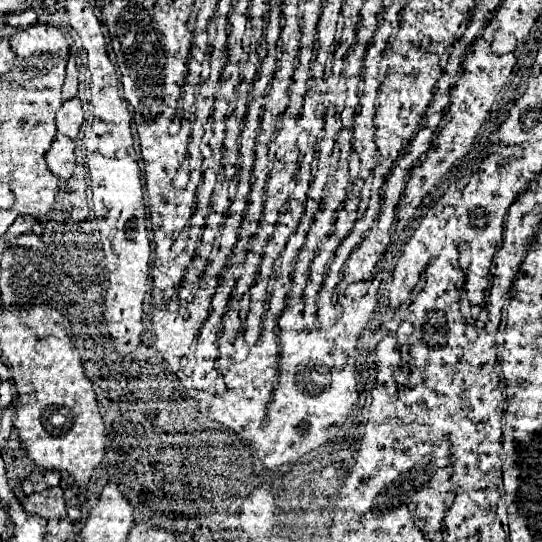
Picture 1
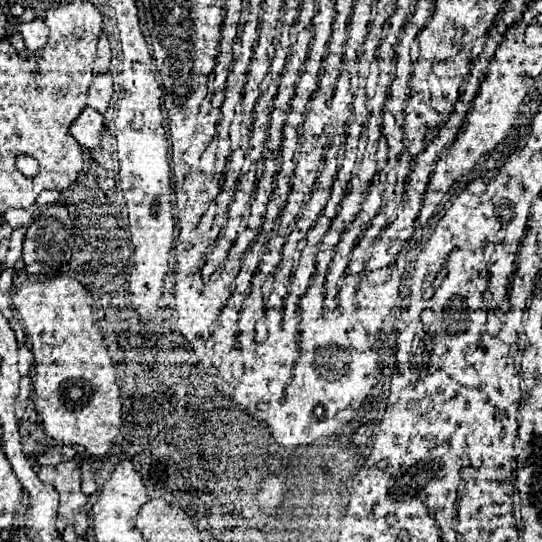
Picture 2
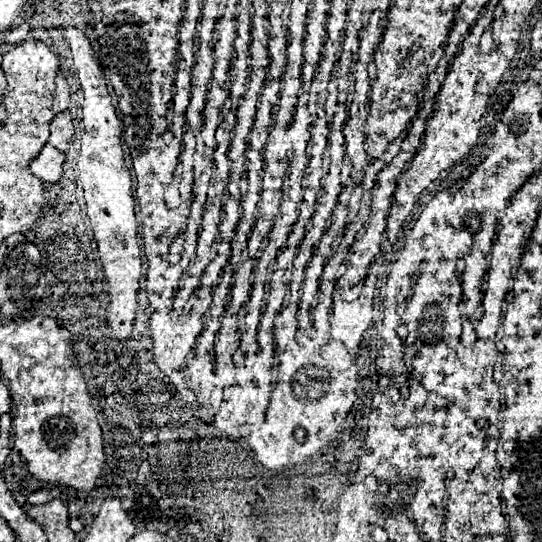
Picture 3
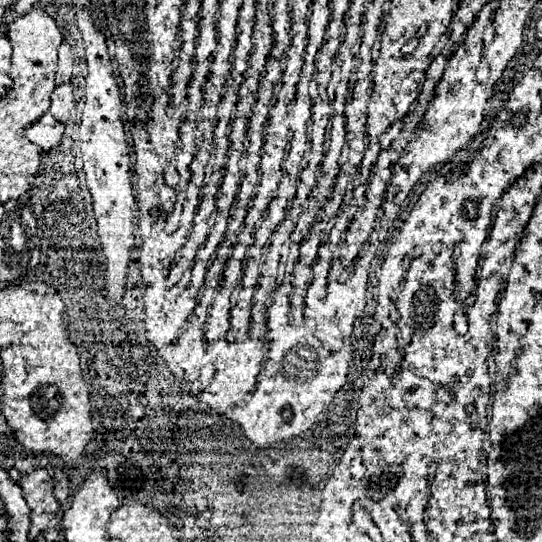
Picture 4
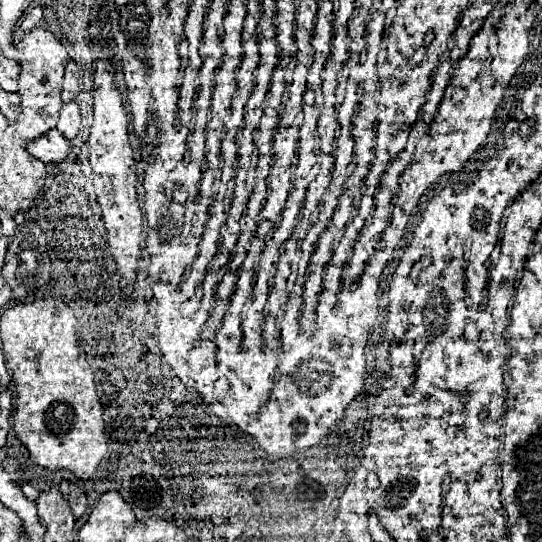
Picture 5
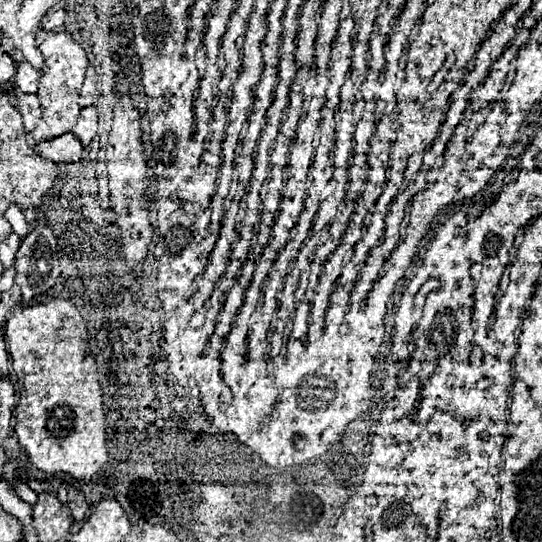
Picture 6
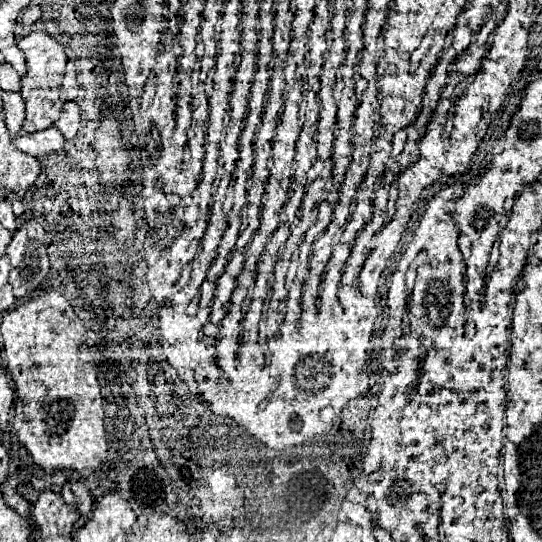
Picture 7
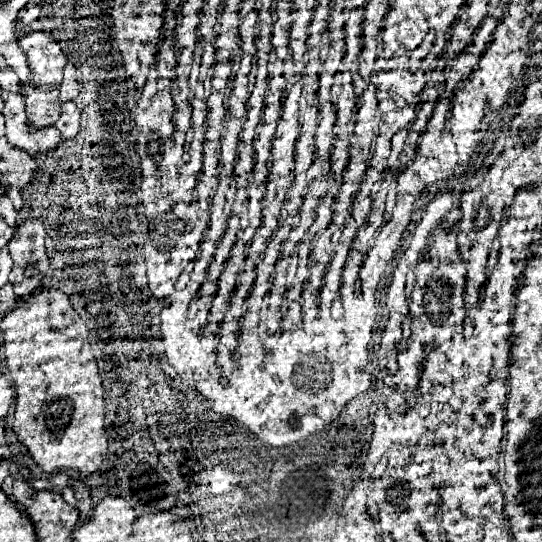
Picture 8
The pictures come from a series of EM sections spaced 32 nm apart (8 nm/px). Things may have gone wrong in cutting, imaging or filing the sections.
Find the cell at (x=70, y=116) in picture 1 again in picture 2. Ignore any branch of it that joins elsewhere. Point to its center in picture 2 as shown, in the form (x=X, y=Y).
(x=100, y=94)

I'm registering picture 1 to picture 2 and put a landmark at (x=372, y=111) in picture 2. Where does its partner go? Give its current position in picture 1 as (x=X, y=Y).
(x=342, y=124)

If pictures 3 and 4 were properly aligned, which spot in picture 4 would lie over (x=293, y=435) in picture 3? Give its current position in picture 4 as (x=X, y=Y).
(x=281, y=415)

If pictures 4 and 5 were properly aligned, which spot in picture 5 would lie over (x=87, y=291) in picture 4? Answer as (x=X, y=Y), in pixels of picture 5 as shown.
(x=98, y=307)

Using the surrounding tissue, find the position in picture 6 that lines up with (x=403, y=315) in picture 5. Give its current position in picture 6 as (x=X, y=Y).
(x=409, y=337)

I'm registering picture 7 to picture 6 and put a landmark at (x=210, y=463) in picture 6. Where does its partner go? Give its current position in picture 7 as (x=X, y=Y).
(x=211, y=451)

